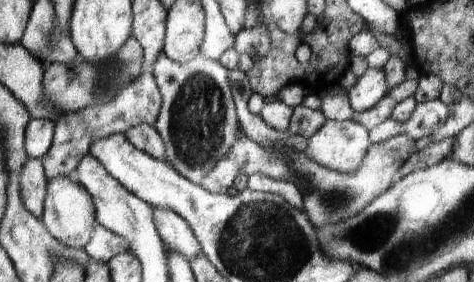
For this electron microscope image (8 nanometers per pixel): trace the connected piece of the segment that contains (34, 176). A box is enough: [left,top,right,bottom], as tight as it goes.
[21,158,49,220]

